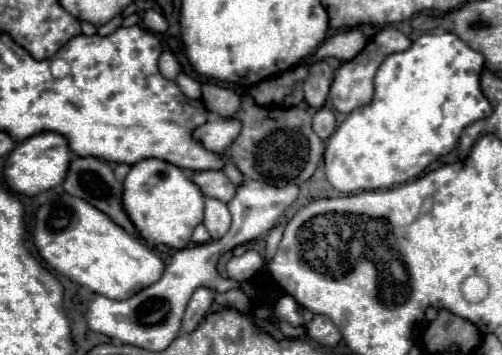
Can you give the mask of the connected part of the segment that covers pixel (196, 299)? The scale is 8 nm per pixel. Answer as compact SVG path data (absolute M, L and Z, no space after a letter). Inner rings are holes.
M198 288L190 302L188 302L188 308L184 312L184 318L182 318L182 330L184 332L192 332L204 318L204 314L208 314L210 310L210 304L214 300L214 292L210 288Z

